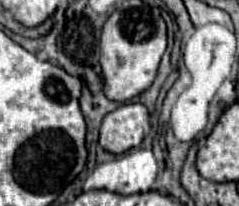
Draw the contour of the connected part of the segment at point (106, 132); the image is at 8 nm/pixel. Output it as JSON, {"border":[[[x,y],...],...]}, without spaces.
{"border":[[[130,102],[106,114],[100,126],[100,146],[112,154],[136,148],[150,132],[150,116],[144,104]]]}

